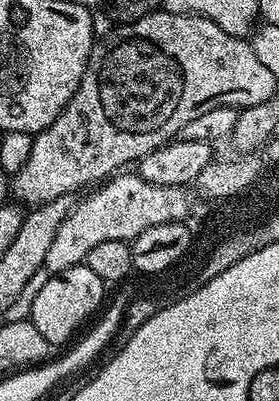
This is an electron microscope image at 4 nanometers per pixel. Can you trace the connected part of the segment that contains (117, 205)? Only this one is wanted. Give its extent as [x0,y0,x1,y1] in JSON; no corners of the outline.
[43,170,191,274]

